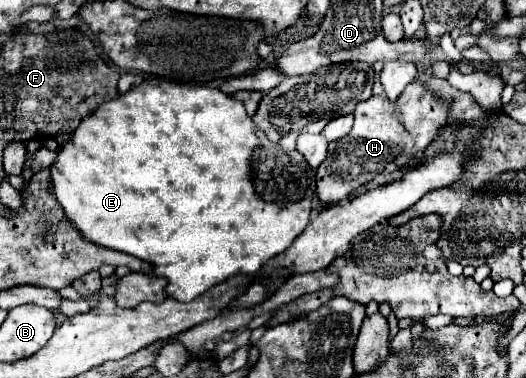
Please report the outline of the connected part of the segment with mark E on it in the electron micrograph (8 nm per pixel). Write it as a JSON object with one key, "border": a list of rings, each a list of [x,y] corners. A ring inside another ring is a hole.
{"border":[[[148,78],[140,86],[132,88],[130,92],[106,102],[94,114],[88,114],[78,130],[72,132],[72,140],[66,142],[60,152],[58,160],[50,166],[52,170],[52,184],[54,194],[60,206],[64,208],[66,216],[76,224],[76,228],[90,240],[106,248],[114,248],[118,252],[136,256],[148,264],[152,264],[154,276],[164,276],[168,280],[166,294],[178,302],[190,302],[210,286],[218,284],[236,274],[262,274],[262,268],[270,256],[284,252],[294,238],[308,226],[310,212],[312,212],[312,196],[316,194],[316,178],[314,170],[308,166],[304,156],[296,150],[286,152],[280,146],[272,144],[264,132],[260,132],[252,118],[246,114],[244,104],[232,96],[226,96],[218,88],[206,86],[182,86],[164,78]]]}

